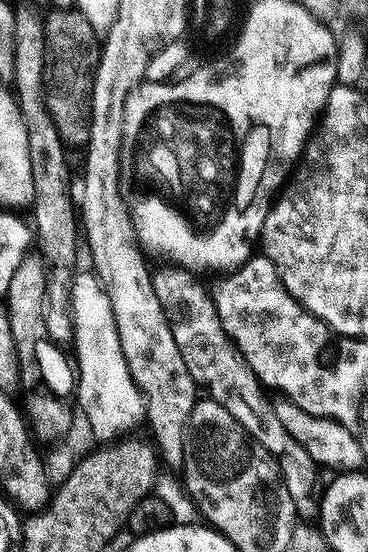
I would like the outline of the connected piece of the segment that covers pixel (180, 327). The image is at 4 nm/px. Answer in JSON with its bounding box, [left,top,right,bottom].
[152,269,317,517]

